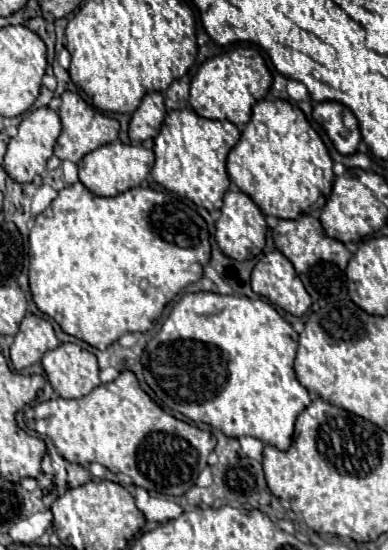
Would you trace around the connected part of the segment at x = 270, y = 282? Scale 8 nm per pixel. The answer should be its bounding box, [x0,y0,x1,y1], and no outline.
[252,251,312,315]

